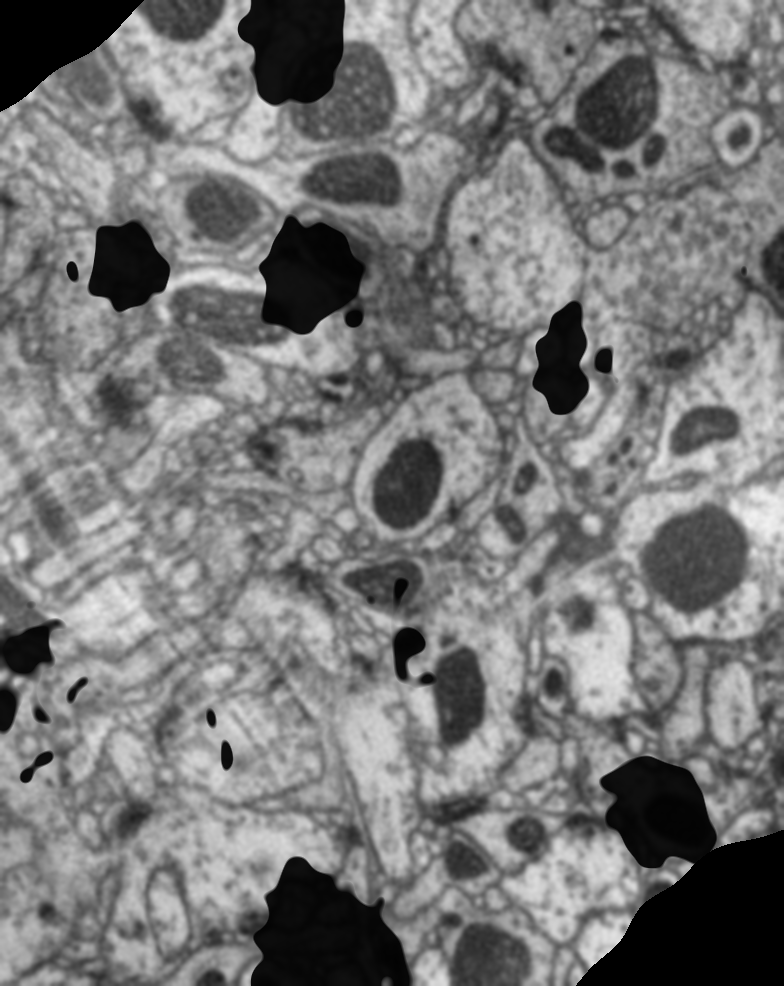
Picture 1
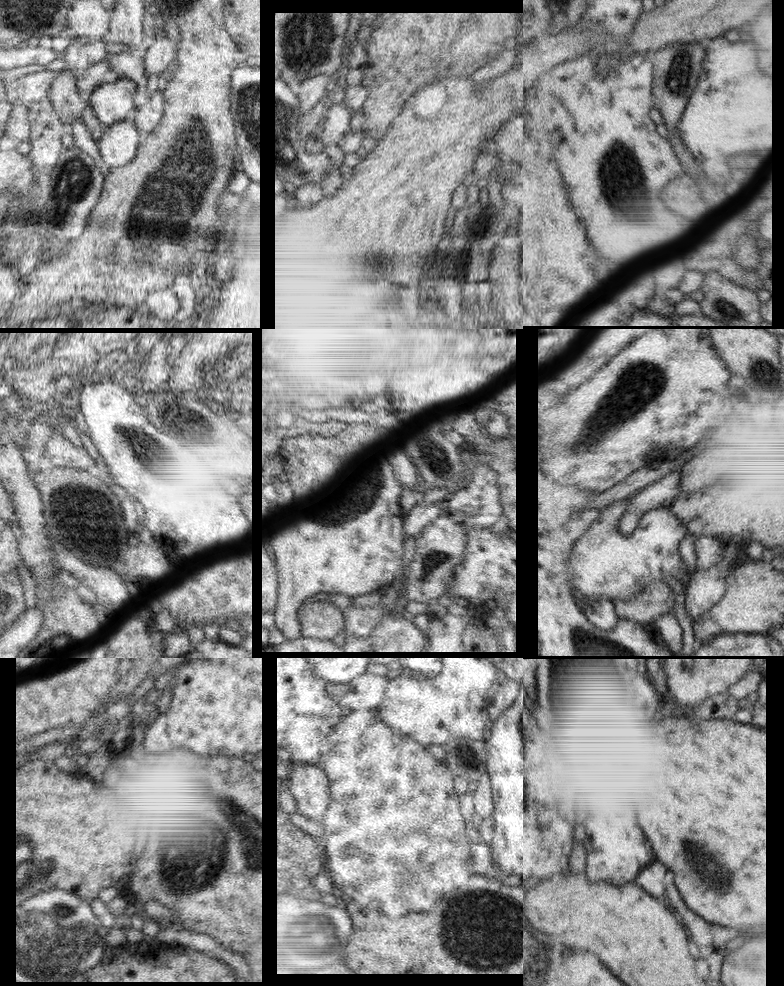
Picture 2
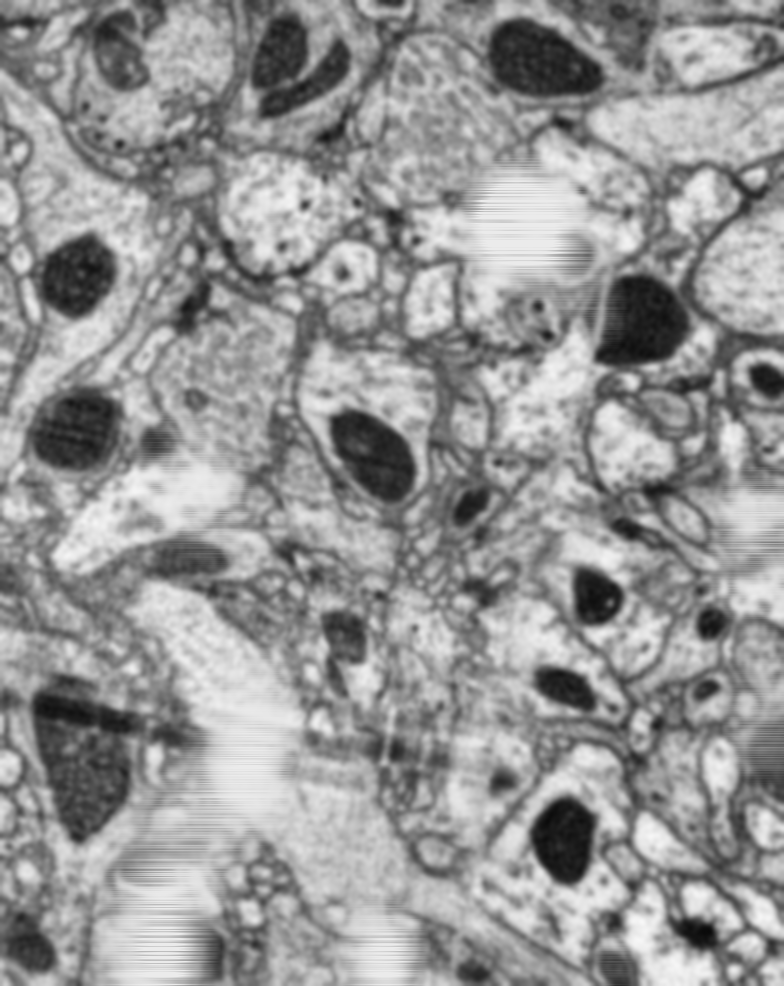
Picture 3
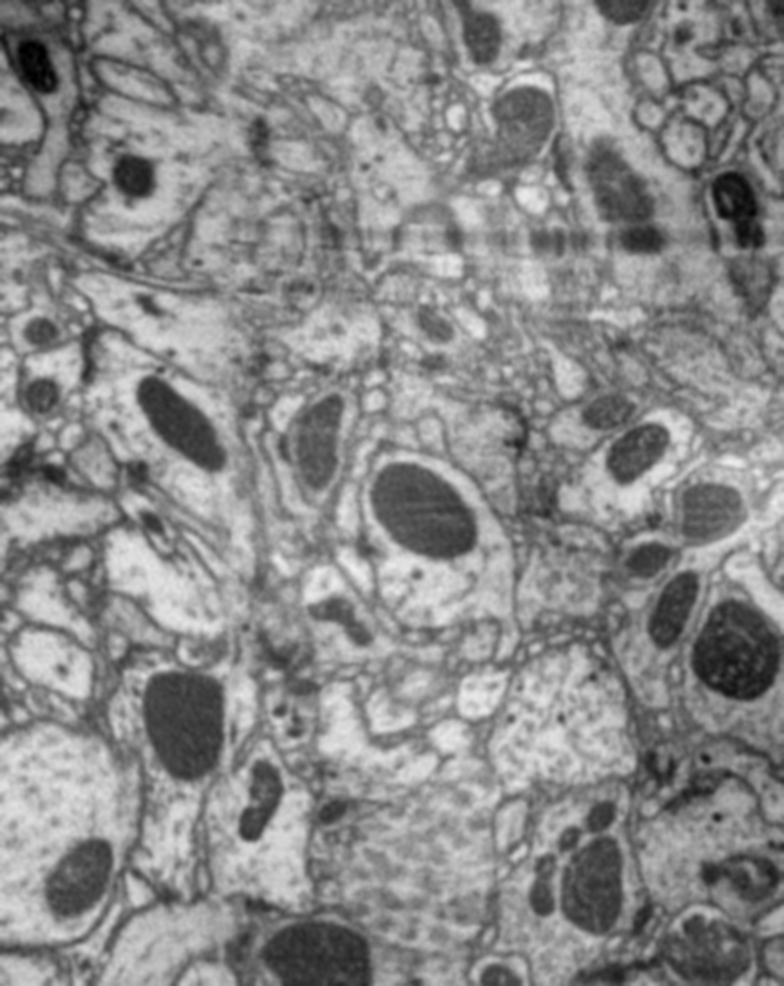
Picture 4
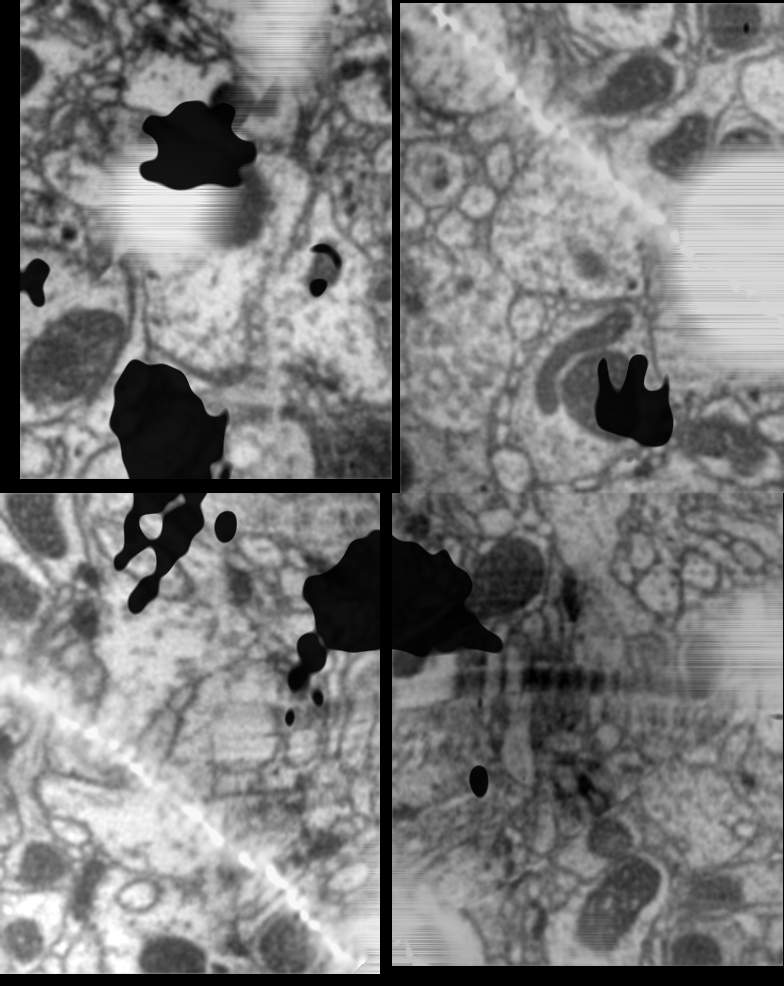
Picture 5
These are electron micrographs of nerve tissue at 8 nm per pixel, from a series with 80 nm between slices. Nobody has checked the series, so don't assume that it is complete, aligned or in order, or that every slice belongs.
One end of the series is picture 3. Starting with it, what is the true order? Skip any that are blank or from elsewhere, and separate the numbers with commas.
3, 2, 4, 1, 5

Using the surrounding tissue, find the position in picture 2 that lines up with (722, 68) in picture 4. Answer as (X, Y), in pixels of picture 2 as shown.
(94, 64)

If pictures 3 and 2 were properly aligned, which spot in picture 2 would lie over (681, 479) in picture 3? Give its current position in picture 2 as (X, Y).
(679, 522)

